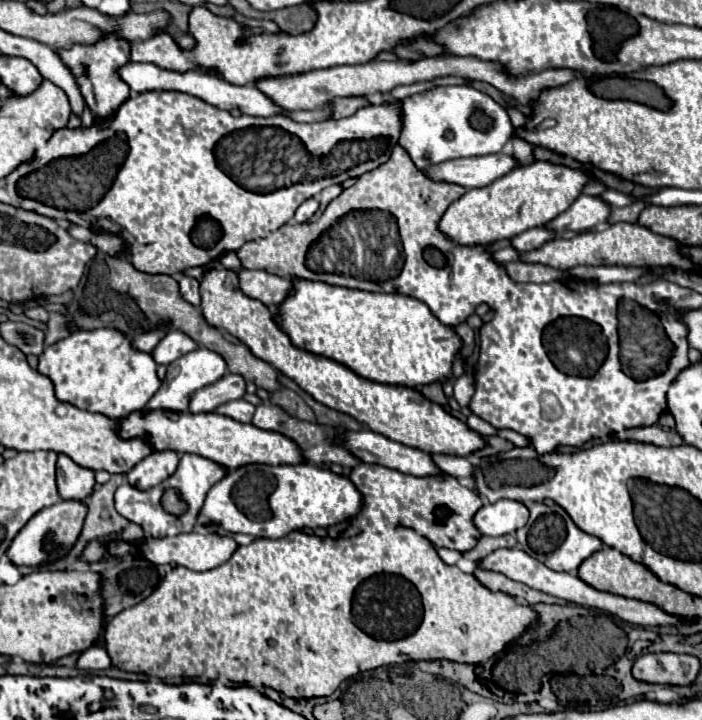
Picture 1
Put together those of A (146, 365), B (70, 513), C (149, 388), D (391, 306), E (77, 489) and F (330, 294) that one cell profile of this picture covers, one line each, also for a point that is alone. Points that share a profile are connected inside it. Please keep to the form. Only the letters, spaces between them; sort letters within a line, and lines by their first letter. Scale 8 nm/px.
A C
B
D F
E

